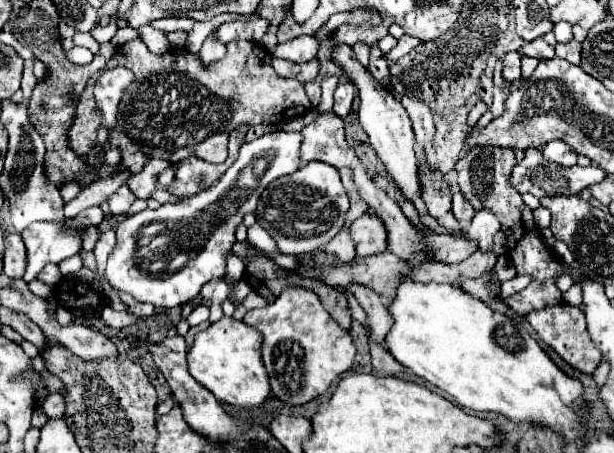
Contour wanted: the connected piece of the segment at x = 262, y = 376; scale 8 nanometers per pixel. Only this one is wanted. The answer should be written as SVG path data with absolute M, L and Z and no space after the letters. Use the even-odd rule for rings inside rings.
M223 317L195 335L195 345L187 355L189 373L207 387L219 403L253 409L271 397L269 375L261 359L261 343L263 337L255 327L235 321L233 317Z

